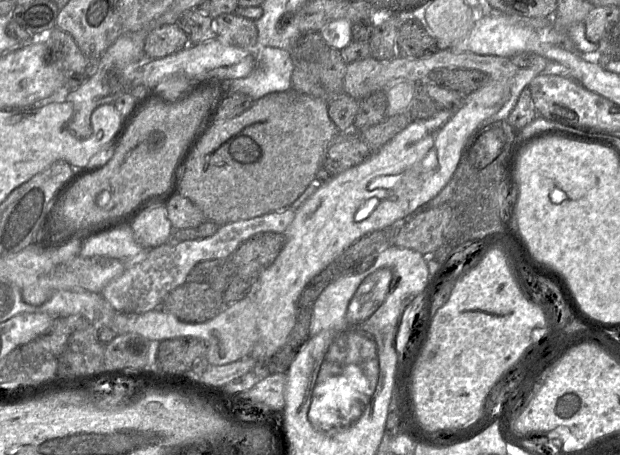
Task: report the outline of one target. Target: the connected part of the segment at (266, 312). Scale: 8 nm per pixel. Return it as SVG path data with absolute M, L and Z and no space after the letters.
M489 78L488 83L486 85L479 88L473 93L464 95L462 101L454 108L441 109L441 111L437 115L435 115L430 119L413 120L405 129L403 129L401 132L396 134L388 143L386 143L377 151L373 151L371 156L367 158L364 162L345 170L339 175L332 175L330 181L321 185L315 191L315 193L305 202L305 204L296 210L296 215L292 224L285 231L286 243L282 251L278 255L278 257L275 259L275 261L270 266L265 268L258 275L258 277L253 282L251 282L251 286L249 287L249 290L241 300L232 303L230 305L227 305L213 319L210 319L203 323L186 323L179 320L173 314L170 314L162 310L161 308L157 308L144 313L127 314L129 317L129 331L135 332L151 341L158 340L160 342L166 339L178 338L178 337L198 338L205 343L206 346L205 357L207 358L209 365L213 365L213 366L226 365L244 359L246 357L254 358L258 364L265 364L265 362L269 358L271 358L286 342L288 335L290 334L290 332L292 331L292 329L294 328L297 322L298 298L302 290L304 289L304 287L316 275L318 275L323 269L325 269L331 261L333 261L336 257L338 257L345 248L349 247L352 243L360 239L362 236L372 233L373 231L376 231L378 229L382 229L383 227L386 227L392 224L393 222L395 222L396 220L401 219L405 216L414 215L420 210L431 209L431 208L427 208L426 205L427 202L430 201L432 198L434 198L438 193L440 193L440 191L446 186L446 184L452 178L458 166L458 163L460 161L462 150L469 137L472 135L472 133L477 129L477 127L480 124L482 124L483 122L488 120L491 116L493 116L495 113L497 113L501 109L505 101L507 100L509 95L509 80L510 79Z

